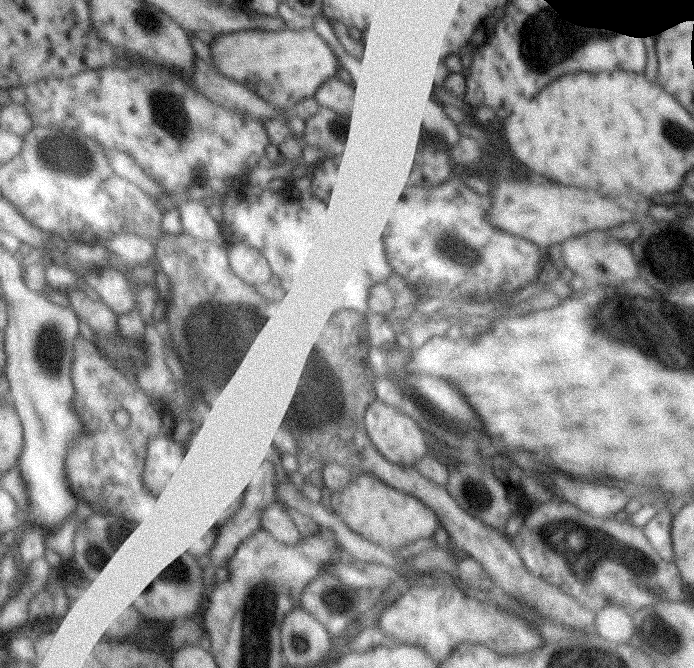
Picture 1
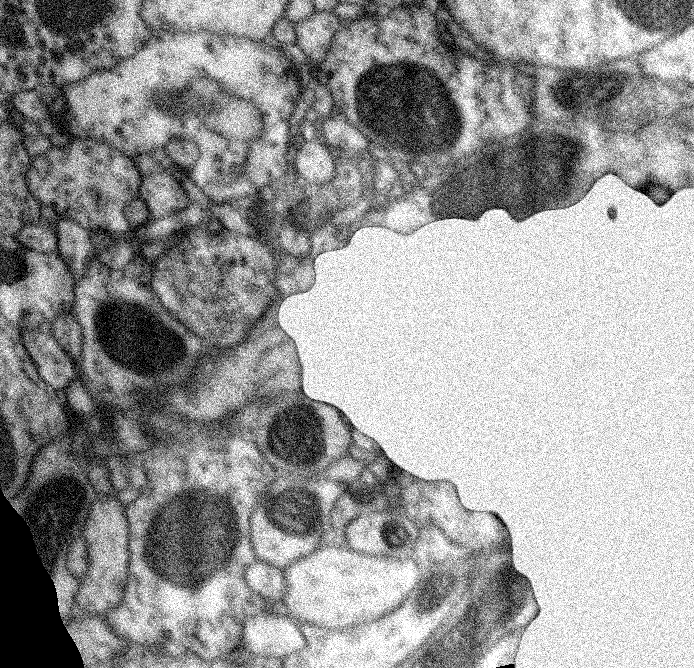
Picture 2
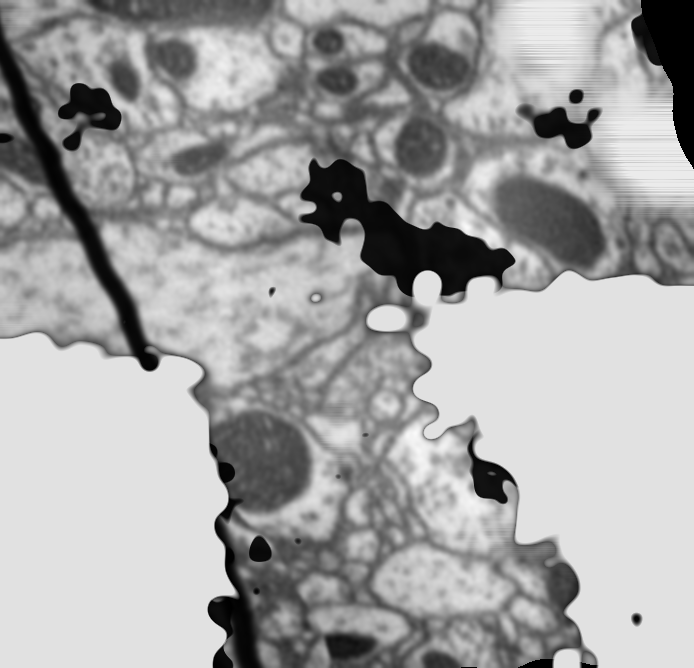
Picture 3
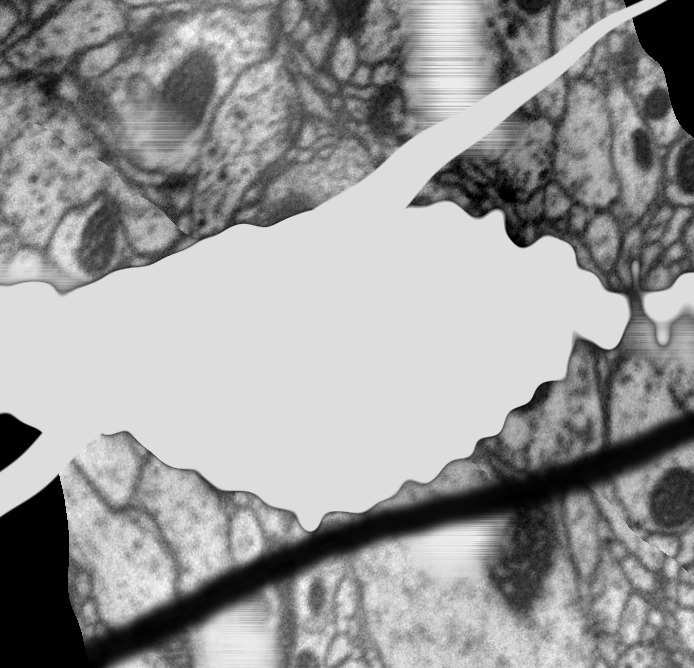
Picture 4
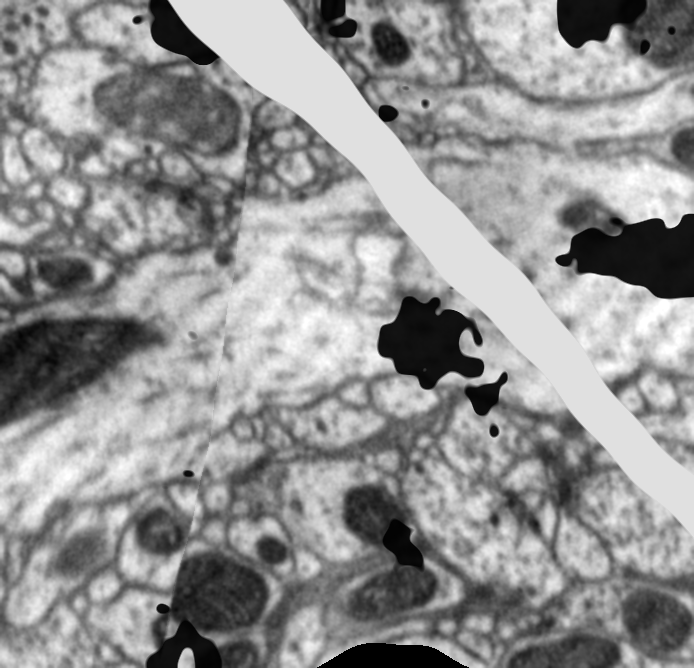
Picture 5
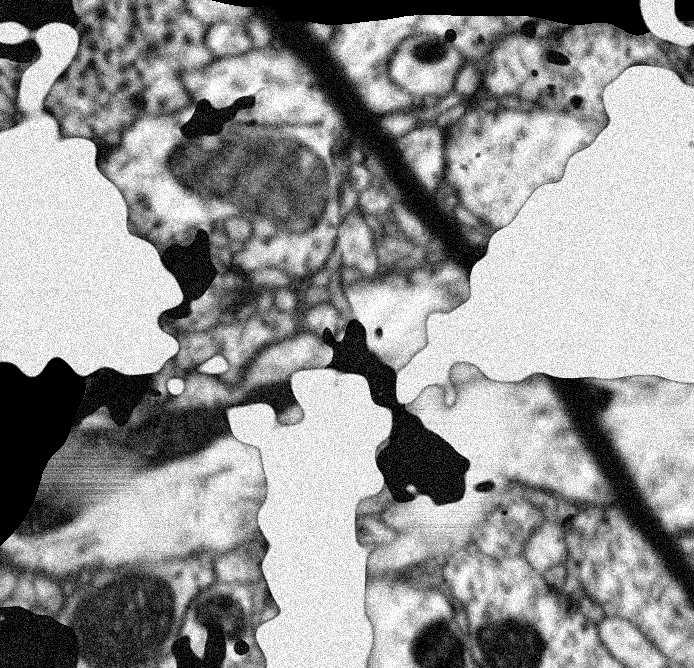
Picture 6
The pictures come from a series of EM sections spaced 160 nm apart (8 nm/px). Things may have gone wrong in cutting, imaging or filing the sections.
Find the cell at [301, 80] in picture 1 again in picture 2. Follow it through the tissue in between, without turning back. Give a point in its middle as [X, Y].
[248, 3]

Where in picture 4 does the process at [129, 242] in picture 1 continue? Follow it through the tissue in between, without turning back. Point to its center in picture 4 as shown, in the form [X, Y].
[344, 58]

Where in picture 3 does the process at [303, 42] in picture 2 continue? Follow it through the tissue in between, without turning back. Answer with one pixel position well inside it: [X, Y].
[360, 544]

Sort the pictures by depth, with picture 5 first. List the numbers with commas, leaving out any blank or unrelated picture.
5, 6, 2, 3, 4, 1

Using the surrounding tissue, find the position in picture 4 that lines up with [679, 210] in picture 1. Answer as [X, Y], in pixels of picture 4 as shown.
[649, 558]

